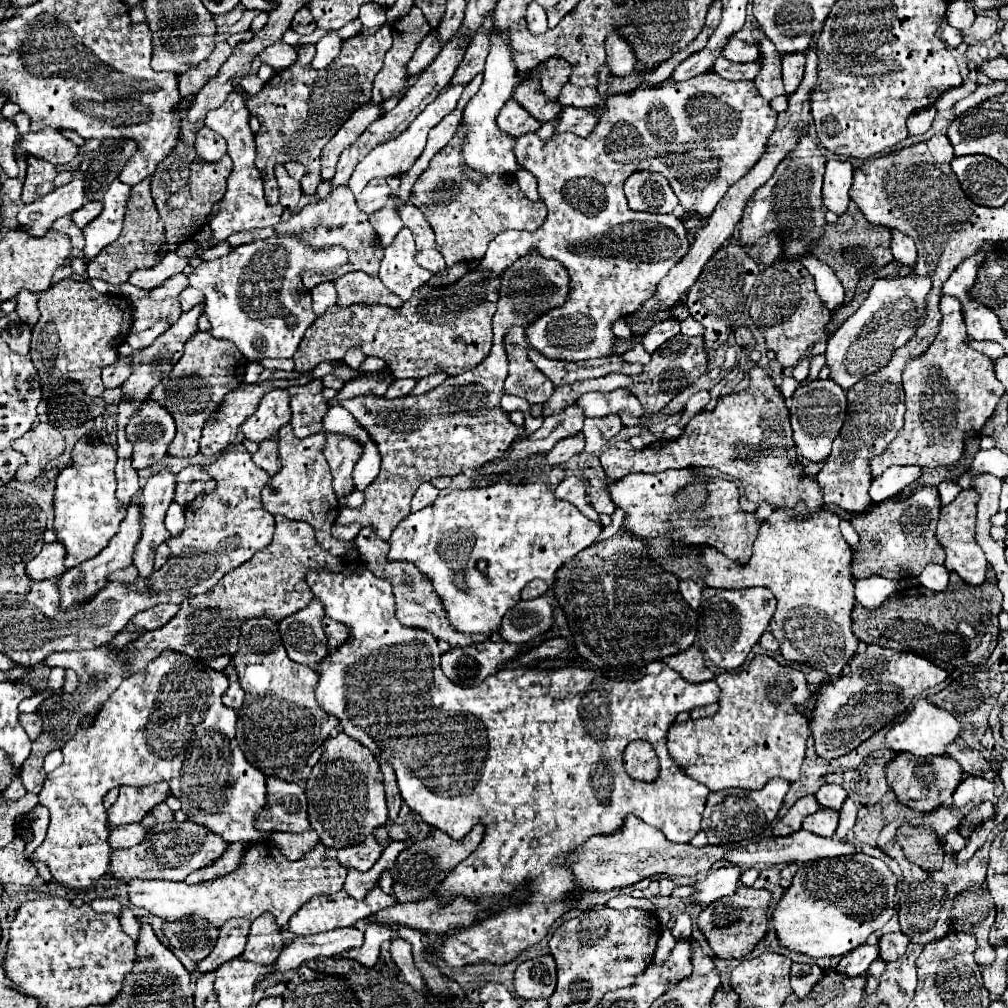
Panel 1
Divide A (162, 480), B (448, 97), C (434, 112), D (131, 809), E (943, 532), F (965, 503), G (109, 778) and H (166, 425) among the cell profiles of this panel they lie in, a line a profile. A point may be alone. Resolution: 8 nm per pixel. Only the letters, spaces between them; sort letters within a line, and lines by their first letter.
A
B C
D
E F
G
H

